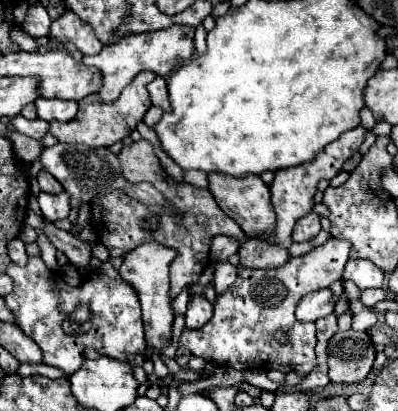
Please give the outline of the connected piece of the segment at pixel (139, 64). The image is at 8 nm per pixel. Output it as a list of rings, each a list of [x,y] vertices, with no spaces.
[[[173,25],[169,29],[161,29],[161,31],[151,31],[151,33],[133,33],[129,35],[125,41],[117,43],[117,45],[105,45],[101,53],[91,55],[91,57],[83,57],[85,65],[93,65],[101,71],[103,77],[103,85],[97,91],[99,99],[103,103],[111,103],[119,97],[121,89],[139,73],[139,71],[153,71],[159,77],[169,75],[177,65],[179,59],[181,63],[185,63],[191,55],[193,55],[193,27],[185,27],[185,25]]]

